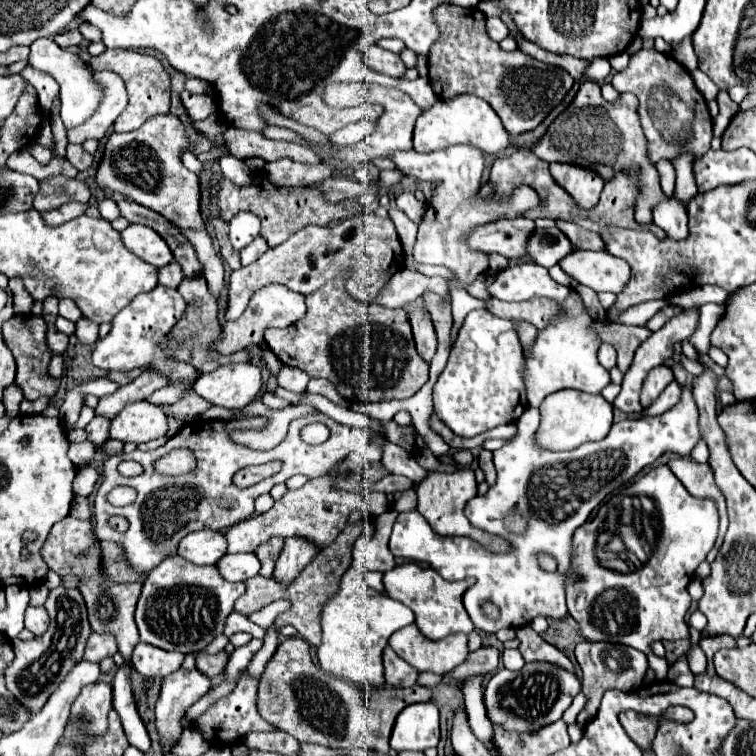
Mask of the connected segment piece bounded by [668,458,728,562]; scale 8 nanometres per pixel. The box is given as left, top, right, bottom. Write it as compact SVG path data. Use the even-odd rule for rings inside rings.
M686 458L670 460L668 466L670 466L670 470L676 474L676 478L686 486L686 490L694 498L702 498L702 500L708 498L708 500L714 500L716 502L718 516L720 516L720 530L718 530L718 538L716 538L714 548L706 556L706 562L712 562L714 556L716 556L716 552L718 552L718 546L722 544L722 538L726 534L726 528L728 528L726 504L724 504L724 498L722 498L722 494L718 492L716 484L714 484L712 470L710 470L708 464L698 464L694 460L686 460Z

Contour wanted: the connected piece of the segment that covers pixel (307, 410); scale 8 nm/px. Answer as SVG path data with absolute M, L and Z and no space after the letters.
M289 405L272 420L268 418L268 426L264 430L244 430L244 432L232 432L232 440L256 450L270 450L276 444L280 444L286 436L286 428L295 417L304 417L319 411L306 405Z

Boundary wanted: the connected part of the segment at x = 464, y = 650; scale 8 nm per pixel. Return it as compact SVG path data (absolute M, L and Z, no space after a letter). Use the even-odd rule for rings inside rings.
M416 624L404 626L404 630L394 632L388 644L418 672L434 672L440 676L462 664L468 654L468 636L450 634L434 642L424 638Z

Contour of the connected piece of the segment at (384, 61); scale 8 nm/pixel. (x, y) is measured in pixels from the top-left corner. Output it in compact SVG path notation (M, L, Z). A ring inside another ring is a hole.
M372 44L366 54L364 54L364 60L366 60L366 66L374 72L380 72L380 74L388 74L388 76L402 76L406 72L406 66L404 62L400 60L398 54L392 54L376 44Z

